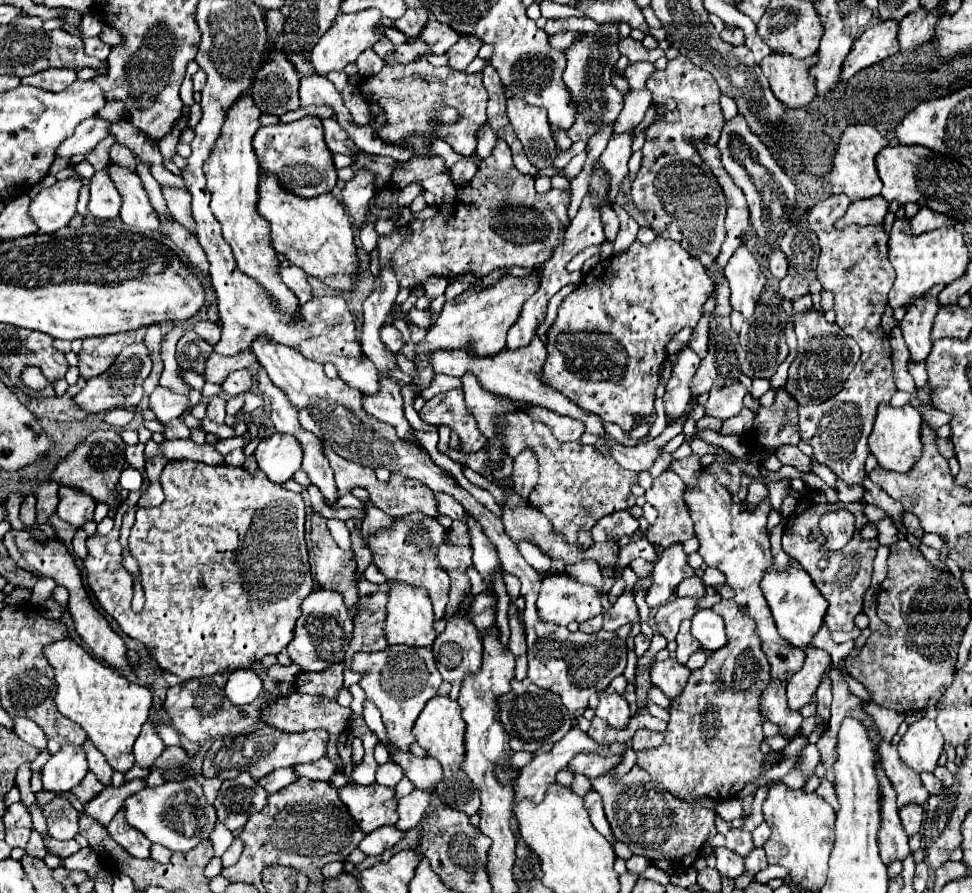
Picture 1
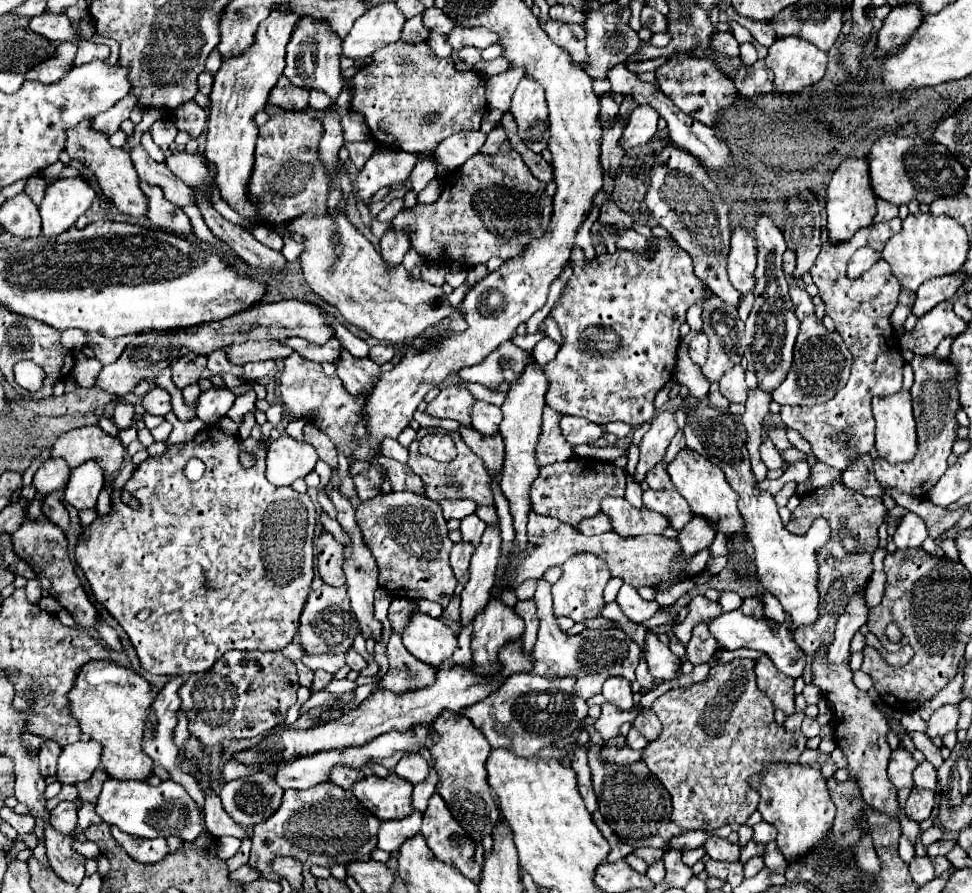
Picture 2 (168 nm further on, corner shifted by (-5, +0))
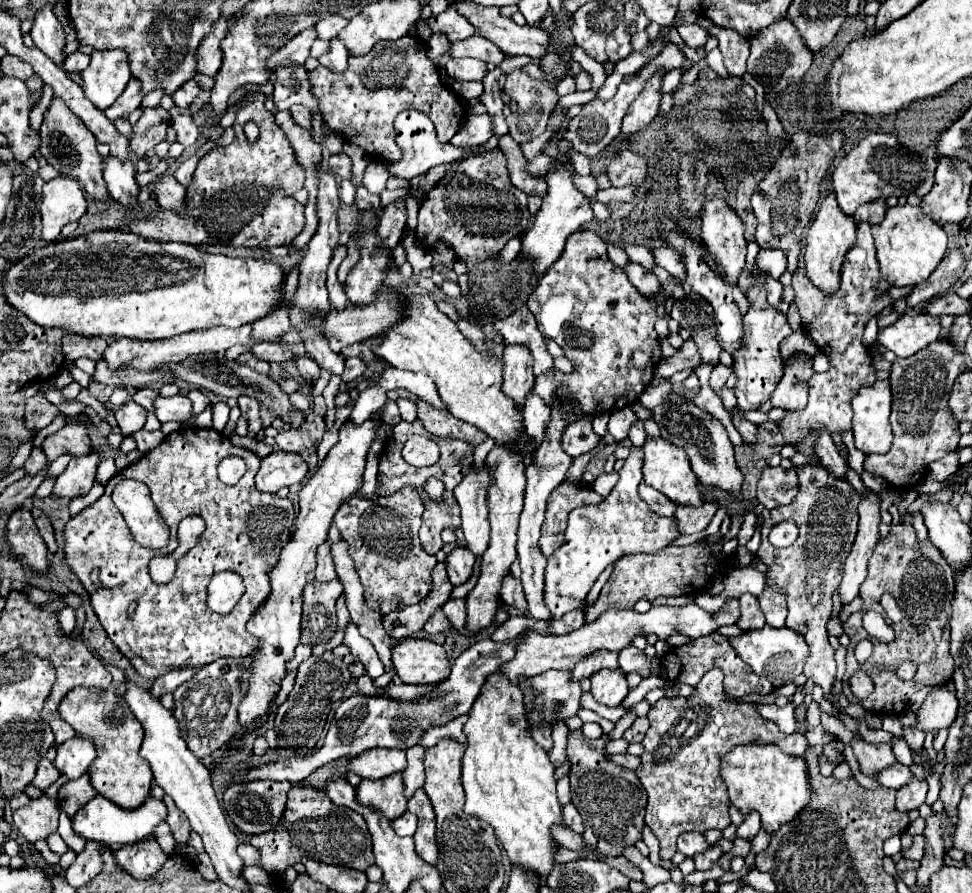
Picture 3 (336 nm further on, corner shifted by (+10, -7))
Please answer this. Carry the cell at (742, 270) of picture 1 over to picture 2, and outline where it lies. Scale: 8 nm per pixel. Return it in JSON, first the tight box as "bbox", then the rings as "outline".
{"bbox":[728,227,756,295],"outline":[[[734,227],[728,255],[728,277],[730,283],[742,295],[748,295],[756,287],[754,269],[756,269],[756,241],[746,229]]]}

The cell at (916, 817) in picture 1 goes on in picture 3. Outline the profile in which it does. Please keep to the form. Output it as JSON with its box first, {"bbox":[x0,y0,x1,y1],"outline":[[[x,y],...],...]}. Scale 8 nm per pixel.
{"bbox":[897,778,927,812],"outline":[[[913,778],[909,784],[905,784],[905,788],[897,790],[897,810],[909,812],[919,808],[925,802],[925,794],[927,794],[927,782]]]}

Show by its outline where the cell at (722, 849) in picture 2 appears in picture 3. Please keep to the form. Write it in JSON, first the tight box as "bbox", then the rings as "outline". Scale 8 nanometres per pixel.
{"bbox":[677,832,709,856],"outline":[[[683,832],[677,840],[677,850],[685,856],[695,856],[699,852],[705,852],[707,848],[709,844],[701,832]]]}

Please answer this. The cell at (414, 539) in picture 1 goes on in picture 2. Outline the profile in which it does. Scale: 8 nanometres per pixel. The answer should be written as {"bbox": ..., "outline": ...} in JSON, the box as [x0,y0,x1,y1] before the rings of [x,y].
{"bbox":[356,493,456,607],"outline":[[[378,493],[374,499],[360,503],[356,507],[356,521],[362,529],[366,545],[372,549],[372,555],[376,559],[378,571],[380,571],[380,587],[388,589],[392,597],[418,597],[436,601],[442,607],[448,605],[448,601],[454,595],[456,589],[456,577],[452,573],[452,567],[448,563],[448,553],[452,549],[452,541],[448,537],[446,519],[442,517],[442,509],[428,497],[416,495],[416,493]]]}

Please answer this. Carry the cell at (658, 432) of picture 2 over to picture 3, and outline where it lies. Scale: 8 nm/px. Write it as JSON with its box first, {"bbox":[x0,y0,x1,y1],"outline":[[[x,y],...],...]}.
{"bbox":[545,448,677,618],"outline":[[[633,448],[631,456],[619,470],[619,482],[611,494],[595,506],[581,506],[569,514],[569,526],[565,530],[563,544],[549,556],[545,570],[545,604],[551,610],[551,618],[585,606],[587,592],[595,584],[597,576],[615,560],[625,554],[655,554],[669,546],[677,536],[677,520],[657,516],[639,498],[637,486],[643,480],[643,450]]]}

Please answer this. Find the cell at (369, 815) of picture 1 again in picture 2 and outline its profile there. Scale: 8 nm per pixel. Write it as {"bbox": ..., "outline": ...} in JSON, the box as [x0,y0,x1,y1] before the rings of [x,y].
{"bbox":[352,773,412,821],"outline":[[[390,773],[384,779],[376,775],[364,777],[362,781],[356,781],[356,785],[352,785],[352,793],[374,817],[386,817],[380,821],[402,819],[412,813],[412,785],[410,781],[396,777],[396,773]]]}

